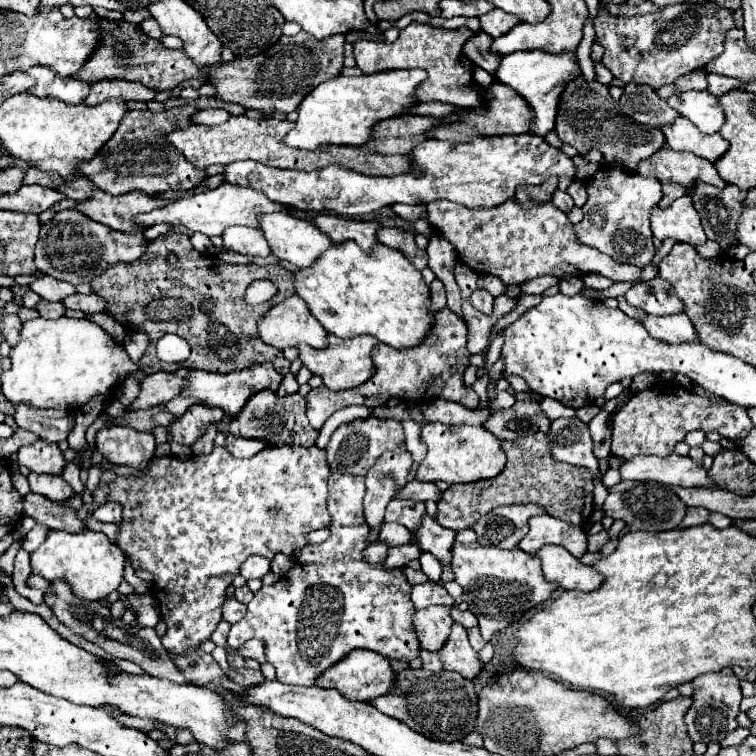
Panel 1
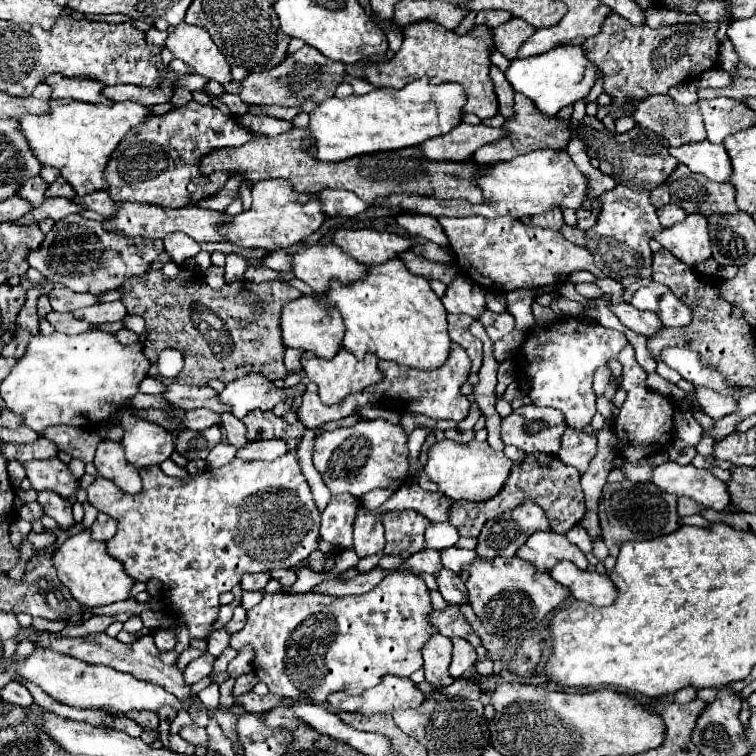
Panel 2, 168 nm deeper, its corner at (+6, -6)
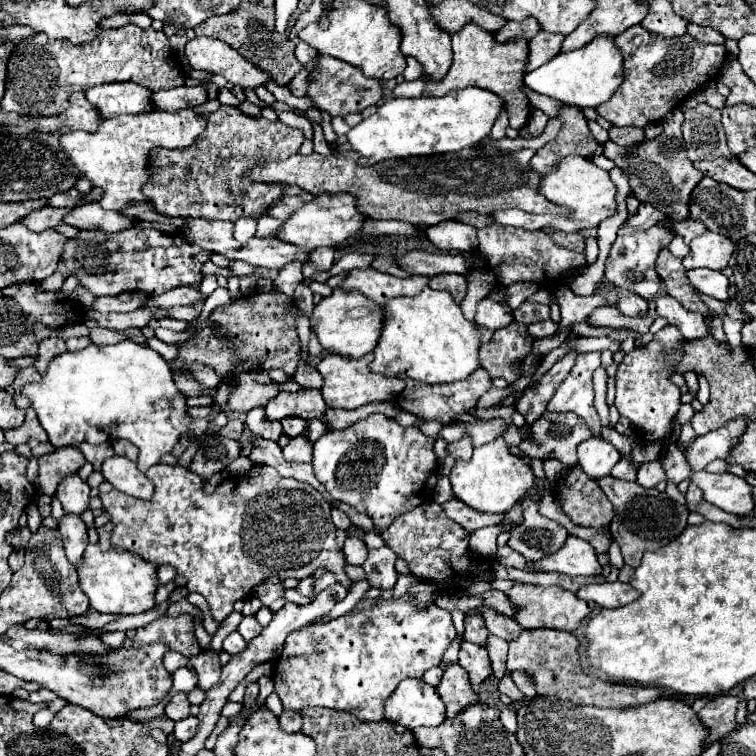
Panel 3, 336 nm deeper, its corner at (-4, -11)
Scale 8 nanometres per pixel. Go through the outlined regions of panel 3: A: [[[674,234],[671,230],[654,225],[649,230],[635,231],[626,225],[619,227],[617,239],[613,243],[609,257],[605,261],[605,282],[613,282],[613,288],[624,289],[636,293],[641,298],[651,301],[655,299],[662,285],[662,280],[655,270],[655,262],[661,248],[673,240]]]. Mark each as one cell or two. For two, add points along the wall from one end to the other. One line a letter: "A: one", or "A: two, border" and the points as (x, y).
A: one

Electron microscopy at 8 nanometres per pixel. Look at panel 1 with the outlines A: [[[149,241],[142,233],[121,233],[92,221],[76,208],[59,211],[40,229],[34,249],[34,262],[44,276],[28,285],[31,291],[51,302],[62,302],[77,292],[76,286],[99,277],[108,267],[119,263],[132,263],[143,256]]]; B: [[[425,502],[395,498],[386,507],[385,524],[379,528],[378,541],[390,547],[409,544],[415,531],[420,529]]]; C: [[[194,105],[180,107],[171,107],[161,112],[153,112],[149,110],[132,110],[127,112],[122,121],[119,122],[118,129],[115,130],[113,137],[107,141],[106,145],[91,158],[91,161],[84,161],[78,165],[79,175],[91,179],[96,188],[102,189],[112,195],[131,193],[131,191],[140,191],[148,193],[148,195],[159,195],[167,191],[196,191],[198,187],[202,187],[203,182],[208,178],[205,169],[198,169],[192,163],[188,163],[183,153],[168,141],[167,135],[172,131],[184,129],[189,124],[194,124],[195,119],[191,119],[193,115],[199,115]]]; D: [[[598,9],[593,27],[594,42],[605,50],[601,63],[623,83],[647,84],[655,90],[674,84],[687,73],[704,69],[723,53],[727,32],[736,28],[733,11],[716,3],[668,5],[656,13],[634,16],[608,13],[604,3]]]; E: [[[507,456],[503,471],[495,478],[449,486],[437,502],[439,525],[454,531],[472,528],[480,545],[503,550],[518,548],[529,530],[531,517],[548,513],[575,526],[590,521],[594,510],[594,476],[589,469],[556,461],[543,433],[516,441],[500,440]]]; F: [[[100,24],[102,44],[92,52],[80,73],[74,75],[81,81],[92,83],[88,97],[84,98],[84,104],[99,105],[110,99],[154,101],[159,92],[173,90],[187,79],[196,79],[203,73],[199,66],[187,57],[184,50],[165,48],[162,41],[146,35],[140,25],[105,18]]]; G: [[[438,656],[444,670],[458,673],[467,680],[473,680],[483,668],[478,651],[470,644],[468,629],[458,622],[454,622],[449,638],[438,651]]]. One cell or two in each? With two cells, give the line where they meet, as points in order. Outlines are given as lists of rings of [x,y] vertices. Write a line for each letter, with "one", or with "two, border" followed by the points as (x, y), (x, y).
A: two, border (44, 275), (54, 276), (75, 286)
B: two, border (386, 522), (398, 522), (412, 534)
C: one
D: one
E: two, border (546, 511), (539, 504), (535, 503), (513, 503), (496, 506), (481, 516), (472, 527)
F: two, border (92, 83), (106, 78), (118, 78), (142, 82), (147, 87), (159, 91)
G: one

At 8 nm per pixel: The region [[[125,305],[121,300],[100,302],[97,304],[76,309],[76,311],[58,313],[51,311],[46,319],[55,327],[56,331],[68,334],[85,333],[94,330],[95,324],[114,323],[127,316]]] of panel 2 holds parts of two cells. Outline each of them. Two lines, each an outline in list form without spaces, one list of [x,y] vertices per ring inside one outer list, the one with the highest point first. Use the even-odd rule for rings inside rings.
[[[121,300],[113,302],[100,302],[97,304],[82,307],[72,311],[72,314],[76,319],[82,321],[88,321],[91,324],[100,323],[114,323],[114,321],[121,321],[127,316],[125,305],[121,303]]]
[[[51,311],[44,319],[49,321],[56,331],[61,333],[85,333],[89,330],[94,330],[95,327],[94,324],[88,323],[88,321],[76,319],[72,312],[58,313]]]

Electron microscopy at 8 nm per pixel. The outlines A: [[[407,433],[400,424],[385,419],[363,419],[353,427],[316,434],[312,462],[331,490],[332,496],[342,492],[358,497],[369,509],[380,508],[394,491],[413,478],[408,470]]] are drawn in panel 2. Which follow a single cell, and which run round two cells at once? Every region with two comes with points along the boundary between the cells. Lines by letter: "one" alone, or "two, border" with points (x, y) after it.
A: two, border (393, 491), (390, 488), (373, 488), (361, 499)

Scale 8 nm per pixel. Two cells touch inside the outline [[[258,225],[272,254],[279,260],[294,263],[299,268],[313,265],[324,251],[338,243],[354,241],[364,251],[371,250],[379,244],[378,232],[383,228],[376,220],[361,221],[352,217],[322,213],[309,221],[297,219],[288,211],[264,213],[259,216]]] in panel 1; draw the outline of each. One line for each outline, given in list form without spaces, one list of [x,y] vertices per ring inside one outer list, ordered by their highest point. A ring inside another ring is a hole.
[[[269,212],[259,216],[259,230],[264,234],[268,247],[272,254],[279,260],[294,263],[299,268],[311,266],[321,257],[324,251],[335,245],[327,234],[322,233],[318,227],[310,220],[297,219],[290,212]]]
[[[324,213],[316,215],[312,222],[334,243],[354,241],[364,251],[371,250],[379,244],[378,232],[383,228],[376,220],[361,221],[352,217]]]

